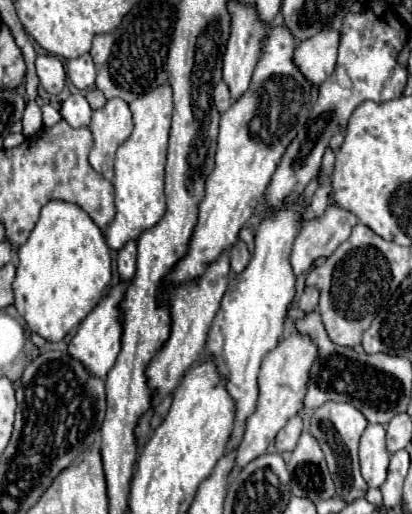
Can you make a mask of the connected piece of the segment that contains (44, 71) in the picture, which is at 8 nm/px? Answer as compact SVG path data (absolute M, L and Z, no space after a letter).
M39 55L35 65L37 65L39 85L49 95L61 93L63 87L65 87L65 69L63 69L61 61L57 57L53 57L53 55Z

